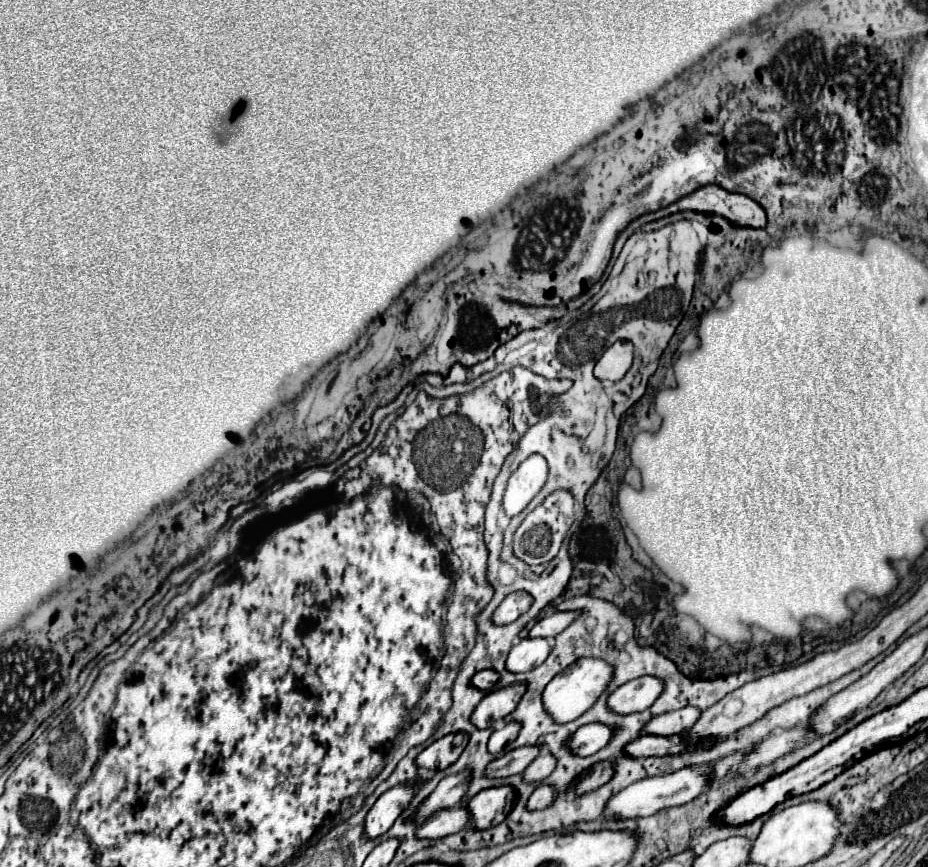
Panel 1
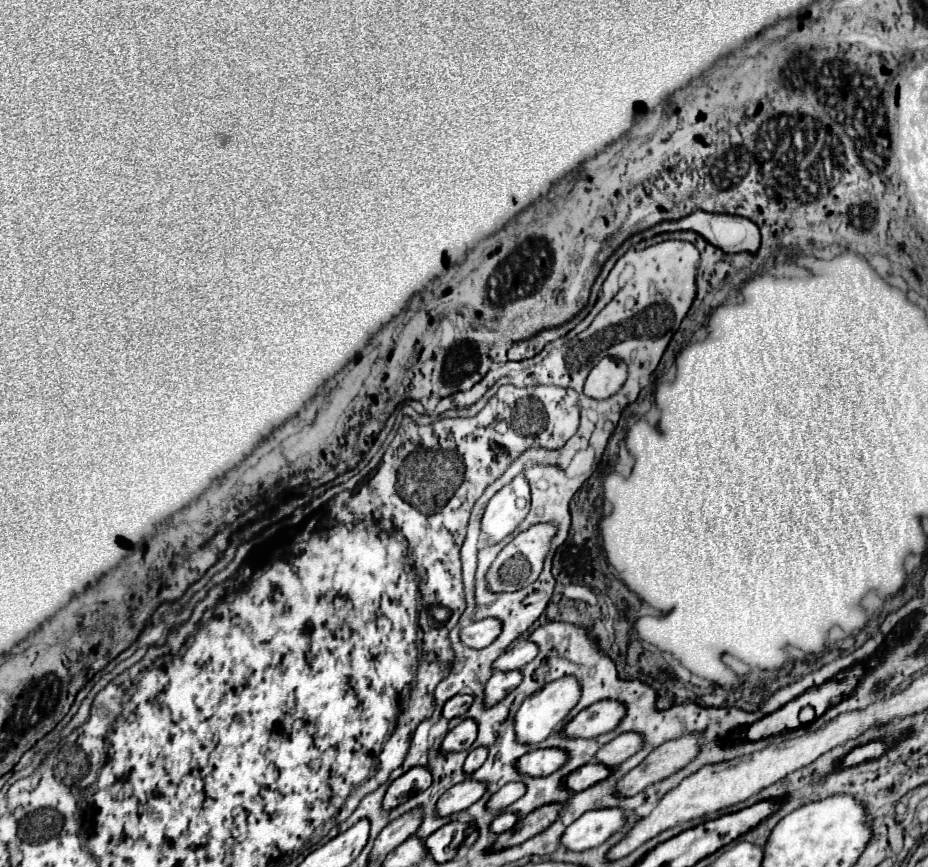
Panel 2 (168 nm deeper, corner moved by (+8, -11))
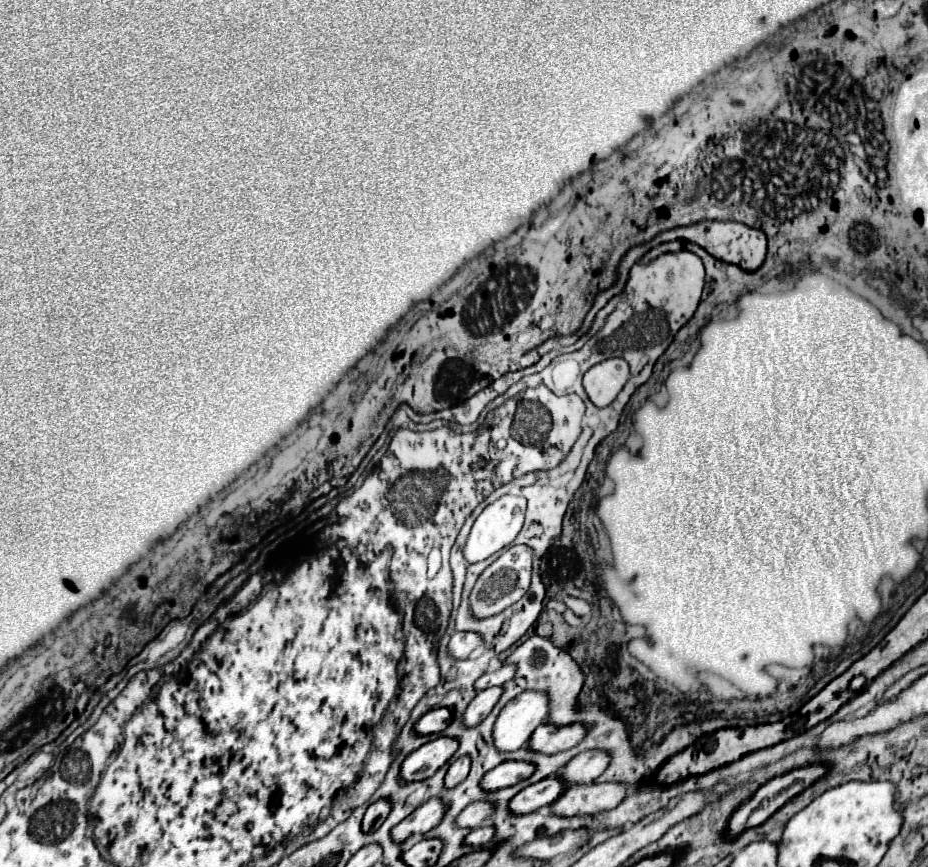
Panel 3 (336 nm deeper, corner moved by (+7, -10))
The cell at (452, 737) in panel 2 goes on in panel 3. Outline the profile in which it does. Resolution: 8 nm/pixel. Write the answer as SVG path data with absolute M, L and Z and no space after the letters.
M437 737L413 751L401 765L401 777L405 781L421 781L443 767L459 749L457 737Z

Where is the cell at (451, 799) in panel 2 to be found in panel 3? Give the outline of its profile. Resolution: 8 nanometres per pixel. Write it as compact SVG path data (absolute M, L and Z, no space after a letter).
M439 797L429 799L417 811L413 811L413 815L409 815L409 819L401 821L391 831L393 841L407 841L415 835L425 835L427 831L431 831L433 827L437 827L441 823L447 809L449 809L449 805L443 799L439 799Z

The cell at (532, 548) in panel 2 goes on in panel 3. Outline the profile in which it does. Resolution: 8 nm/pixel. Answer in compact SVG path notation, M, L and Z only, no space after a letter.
M513 545L499 559L495 559L477 579L471 591L471 609L475 617L489 617L501 613L505 607L519 601L529 585L531 585L531 563L533 563L533 549L529 545Z

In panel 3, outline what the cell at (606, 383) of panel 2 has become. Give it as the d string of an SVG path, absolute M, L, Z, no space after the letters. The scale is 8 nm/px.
M615 357L593 365L583 377L583 387L597 407L607 407L619 395L627 379L629 365L625 363L625 359Z

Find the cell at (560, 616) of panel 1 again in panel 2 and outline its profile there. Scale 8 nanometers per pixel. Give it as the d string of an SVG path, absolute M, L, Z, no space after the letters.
M524 640L524 642L518 642L514 648L506 650L494 664L494 672L512 672L512 670L520 670L524 668L528 662L532 662L538 654L538 646Z

